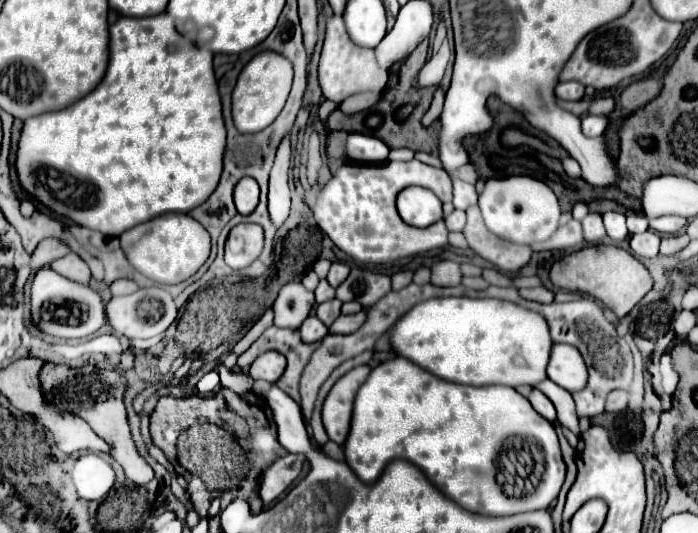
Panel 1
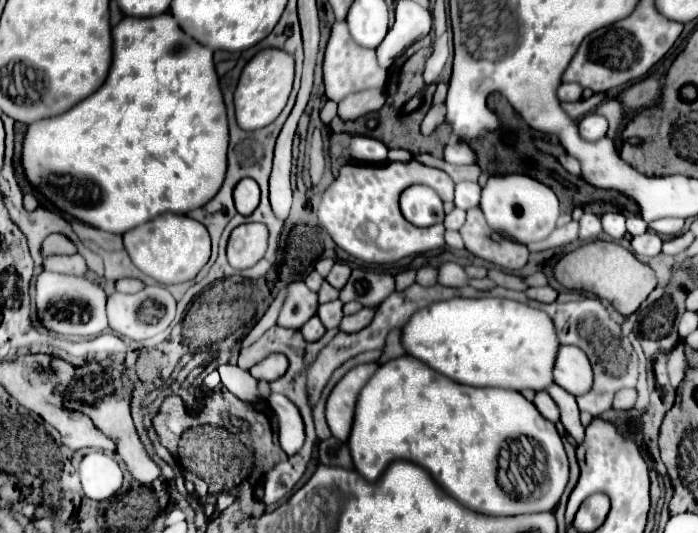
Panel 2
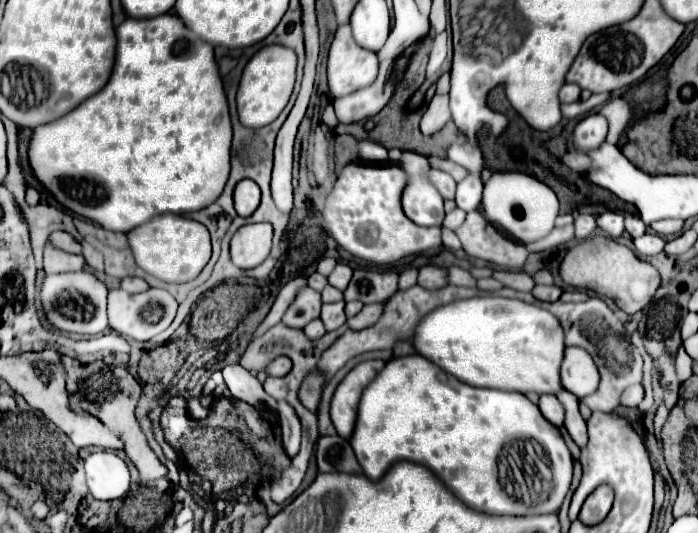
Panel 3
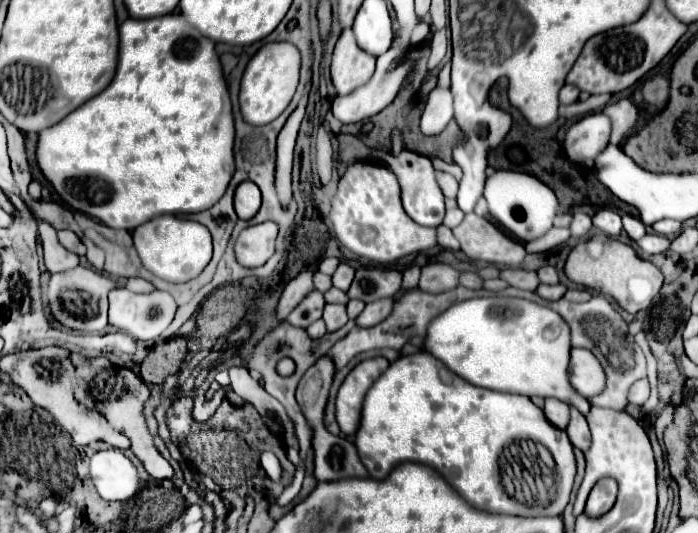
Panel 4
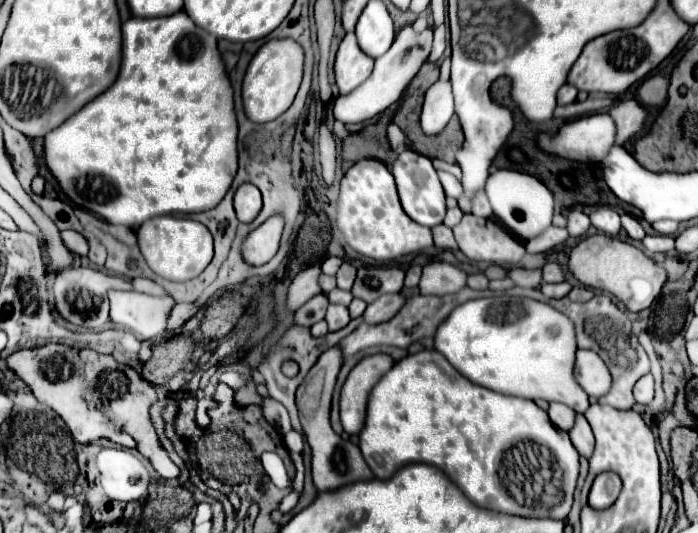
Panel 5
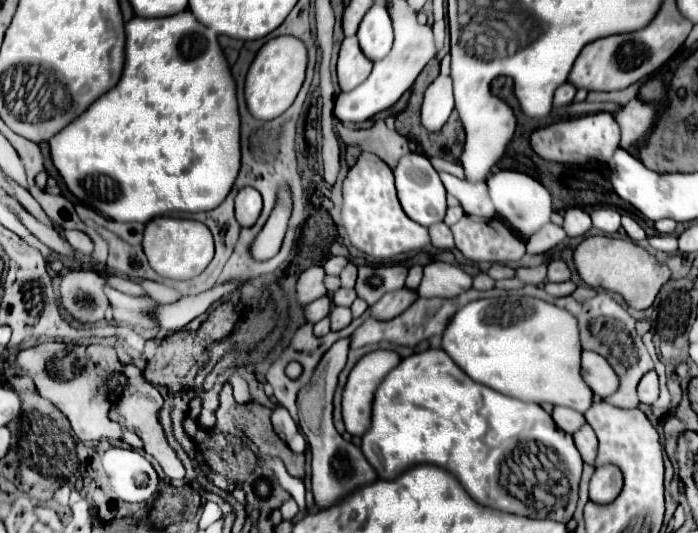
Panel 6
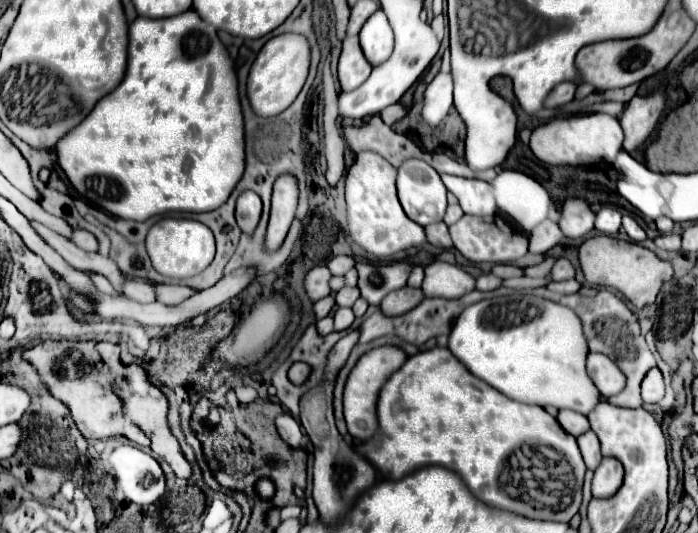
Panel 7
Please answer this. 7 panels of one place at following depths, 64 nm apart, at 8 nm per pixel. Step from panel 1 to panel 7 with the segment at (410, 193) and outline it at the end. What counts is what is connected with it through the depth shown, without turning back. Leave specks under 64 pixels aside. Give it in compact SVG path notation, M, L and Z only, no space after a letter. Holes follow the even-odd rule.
M412 158L398 168L398 198L406 216L420 226L444 218L446 186L438 172L422 160Z

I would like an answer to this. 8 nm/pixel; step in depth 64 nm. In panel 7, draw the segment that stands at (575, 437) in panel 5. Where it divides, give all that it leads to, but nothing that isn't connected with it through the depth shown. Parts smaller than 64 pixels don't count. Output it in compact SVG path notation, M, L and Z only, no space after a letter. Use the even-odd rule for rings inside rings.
M590 430L590 432L586 432L584 436L578 438L578 446L580 446L580 452L584 456L584 462L586 462L588 470L596 470L598 464L600 464L600 460L602 460L598 436Z

